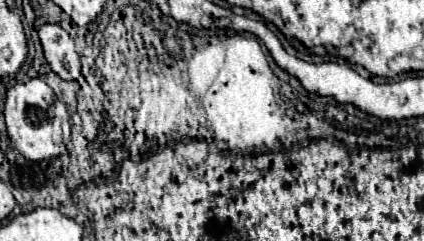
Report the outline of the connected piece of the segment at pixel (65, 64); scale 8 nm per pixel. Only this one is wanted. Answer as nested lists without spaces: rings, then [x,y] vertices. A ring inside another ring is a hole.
[[[43,25],[39,29],[39,39],[45,51],[45,59],[49,67],[63,81],[81,79],[81,55],[75,51],[75,43],[69,33],[61,25]]]

